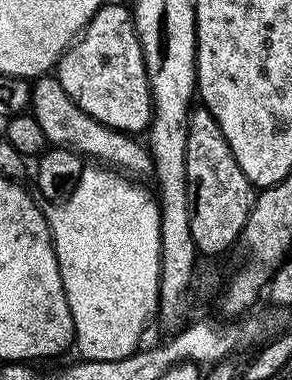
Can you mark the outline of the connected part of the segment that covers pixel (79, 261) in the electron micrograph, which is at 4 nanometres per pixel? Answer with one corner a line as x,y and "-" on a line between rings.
100,164
88,165
85,165
81,169
80,179
76,182
74,192
70,192
70,196
65,198
63,202
53,205
51,207
52,211
50,209
47,211
46,217
48,227
52,230
52,247
56,249
58,268
60,269
62,284
64,285
66,300
68,301
70,316
72,317
75,349
80,349
79,357
81,359
90,362
113,362
114,360
122,360
126,356
136,353
138,347
141,345
140,337
143,336
144,329
148,326
148,321
151,318
153,321
154,315
157,313
160,305
160,207
153,195
151,198
138,183
131,182
128,179
131,177
125,176
115,169
105,168

